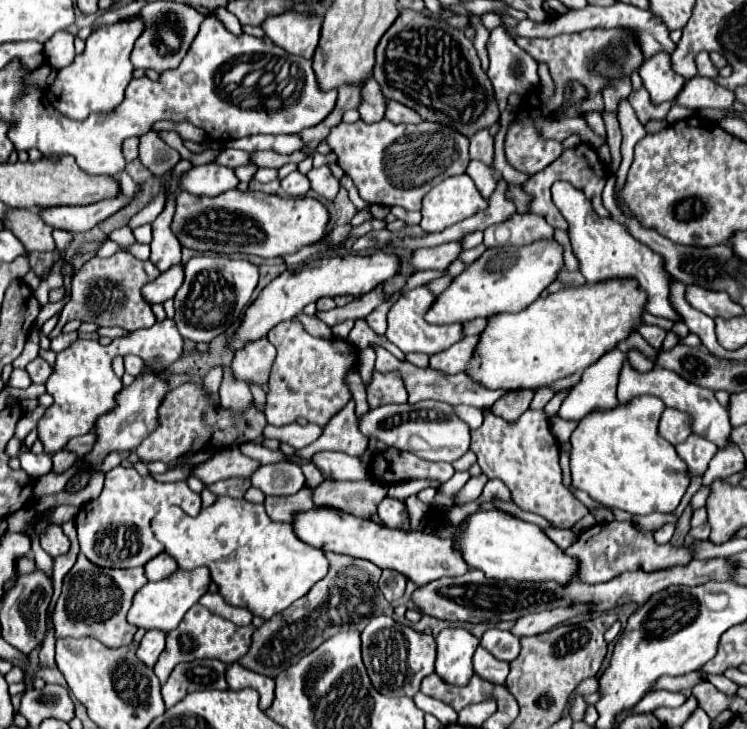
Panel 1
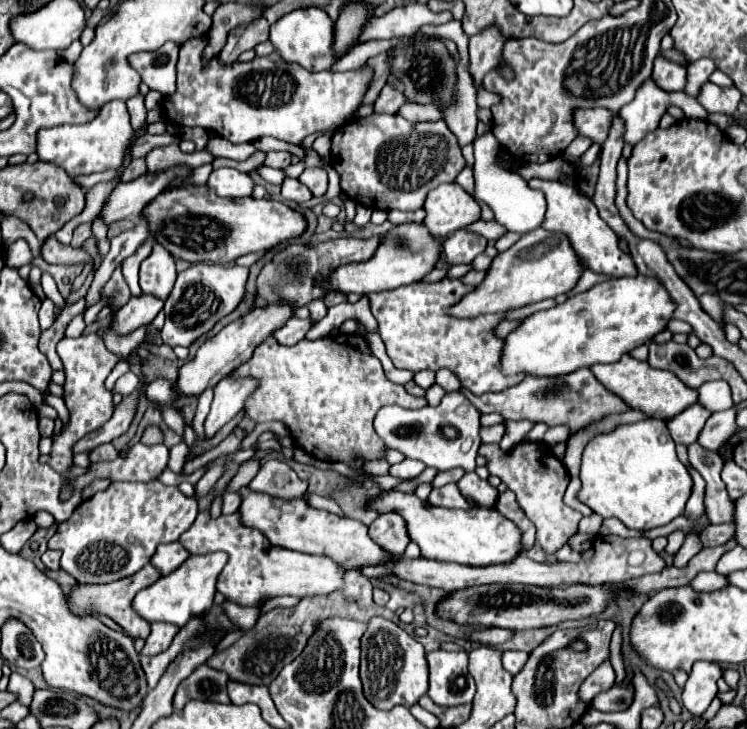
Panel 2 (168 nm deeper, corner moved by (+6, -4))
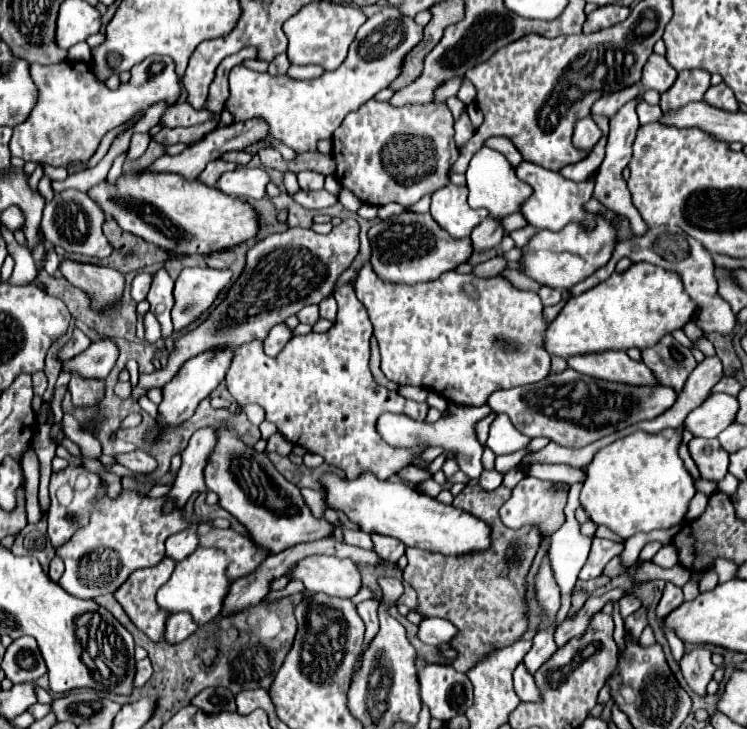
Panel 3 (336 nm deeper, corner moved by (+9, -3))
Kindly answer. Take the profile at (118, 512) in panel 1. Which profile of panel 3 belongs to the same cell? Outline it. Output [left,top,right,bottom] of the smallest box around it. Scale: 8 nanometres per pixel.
[56,488,192,600]

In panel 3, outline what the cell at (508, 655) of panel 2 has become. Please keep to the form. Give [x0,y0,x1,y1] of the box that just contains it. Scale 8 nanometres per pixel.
[514,662,540,702]

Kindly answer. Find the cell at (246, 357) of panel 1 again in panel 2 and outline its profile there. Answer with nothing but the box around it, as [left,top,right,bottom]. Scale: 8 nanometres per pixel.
[203,377,255,439]

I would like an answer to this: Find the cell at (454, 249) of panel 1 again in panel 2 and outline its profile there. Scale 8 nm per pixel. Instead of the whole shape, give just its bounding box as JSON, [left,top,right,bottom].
[443,229,487,265]

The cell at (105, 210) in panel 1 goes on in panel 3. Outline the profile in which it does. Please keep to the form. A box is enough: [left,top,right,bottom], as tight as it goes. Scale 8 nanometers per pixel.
[144,118,268,180]

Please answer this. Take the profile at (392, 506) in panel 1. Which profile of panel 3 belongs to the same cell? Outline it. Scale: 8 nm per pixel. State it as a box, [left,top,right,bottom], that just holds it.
[370,532,406,562]

